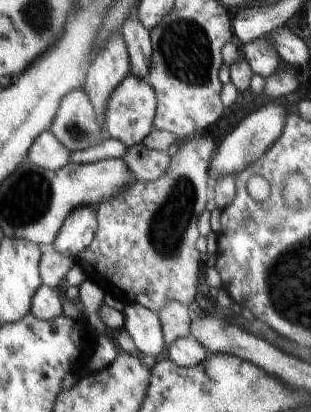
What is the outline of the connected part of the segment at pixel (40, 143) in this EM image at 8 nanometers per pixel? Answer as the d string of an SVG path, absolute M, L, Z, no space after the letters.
M43 132L29 148L28 158L35 165L55 171L70 162L70 151L51 133Z

